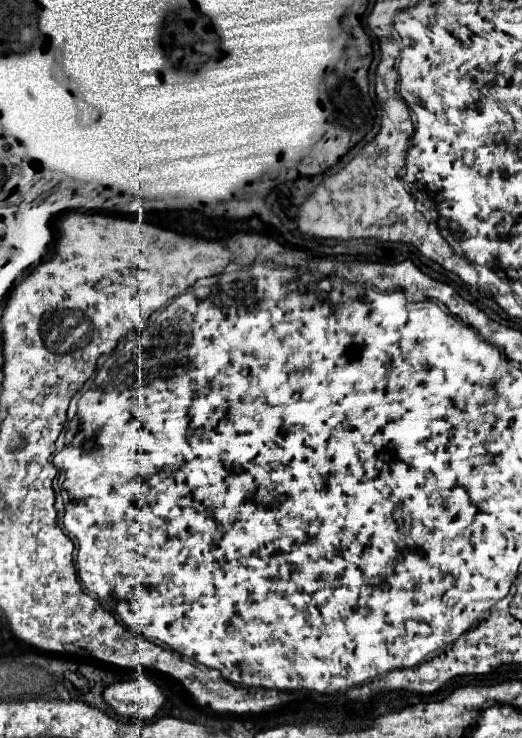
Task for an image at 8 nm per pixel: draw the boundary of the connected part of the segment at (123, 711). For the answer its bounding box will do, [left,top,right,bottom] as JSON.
[104,675,164,719]

